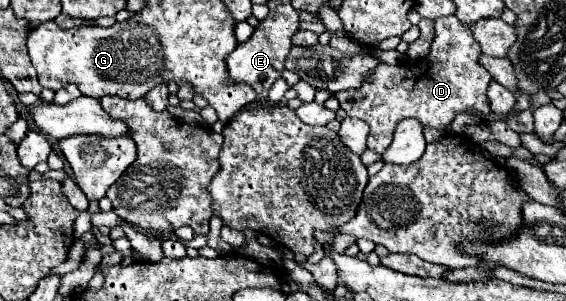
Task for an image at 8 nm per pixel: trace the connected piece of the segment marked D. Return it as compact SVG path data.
M446 16L434 22L434 40L426 58L394 66L378 64L360 88L336 92L334 96L348 116L356 116L370 126L368 148L382 154L402 118L418 118L424 128L444 130L458 114L470 112L482 122L482 116L492 112L486 96L492 76L478 64L478 54L480 46L472 40L470 28L460 24L456 16Z

